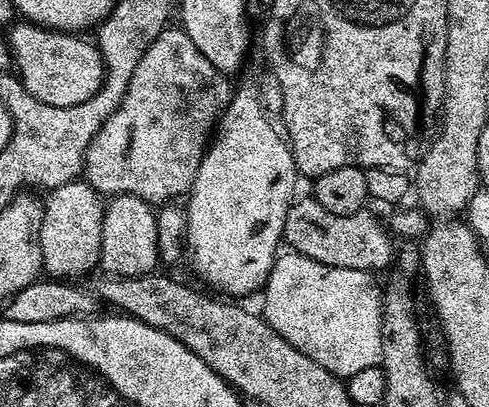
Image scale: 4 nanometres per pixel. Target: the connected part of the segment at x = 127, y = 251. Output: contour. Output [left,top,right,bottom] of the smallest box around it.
[99,195,160,278]

